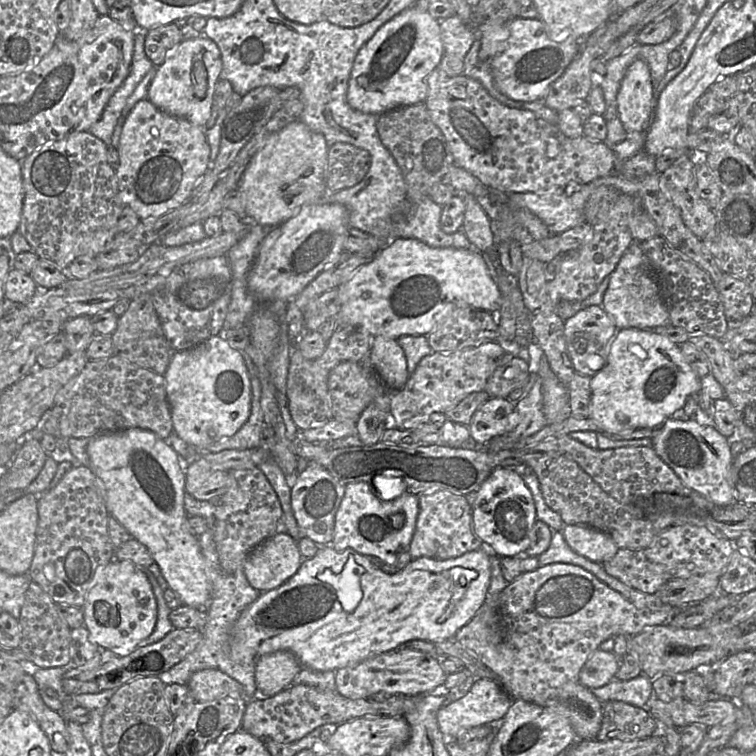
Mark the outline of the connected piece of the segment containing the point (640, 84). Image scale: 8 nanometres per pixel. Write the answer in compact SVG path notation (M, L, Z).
M635 60L617 93L618 117L628 133L643 132L652 119L653 82L648 65Z

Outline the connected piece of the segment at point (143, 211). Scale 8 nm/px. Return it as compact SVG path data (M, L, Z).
M147 98L138 101L127 115L122 127L118 152L119 165L115 172L120 199L123 205L130 207L140 220L157 219L186 203L211 166L211 148L205 129L184 118L163 112Z

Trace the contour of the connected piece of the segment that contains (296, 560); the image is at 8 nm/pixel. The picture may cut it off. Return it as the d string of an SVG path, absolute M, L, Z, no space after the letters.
M286 532L278 533L263 540L250 551L244 562L244 574L253 588L266 592L290 579L300 568L302 560L298 542Z

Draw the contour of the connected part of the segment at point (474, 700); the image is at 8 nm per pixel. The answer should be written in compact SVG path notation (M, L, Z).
M477 679L462 698L442 706L437 713L440 731L445 738L456 740L464 731L489 723L500 723L506 716L512 698L497 680Z

